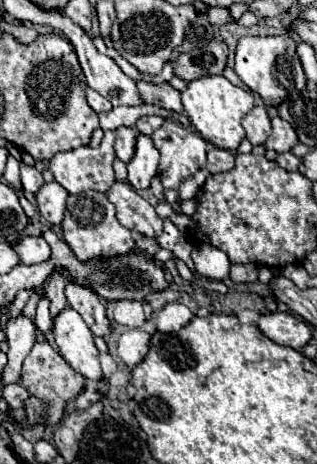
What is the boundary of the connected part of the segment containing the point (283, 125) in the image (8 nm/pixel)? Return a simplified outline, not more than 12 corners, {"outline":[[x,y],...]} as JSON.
{"outline":[[271,118],[273,137],[265,148],[277,154],[289,152],[297,144],[297,134],[289,122]]}

